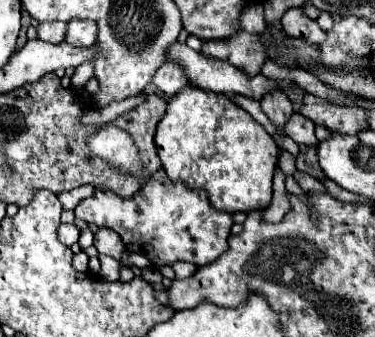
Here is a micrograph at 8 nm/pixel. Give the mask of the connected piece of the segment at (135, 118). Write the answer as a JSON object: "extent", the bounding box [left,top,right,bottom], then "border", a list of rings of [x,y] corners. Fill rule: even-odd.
{"extent":[114,94,166,172],"border":[[[152,94],[144,104],[140,104],[130,112],[124,112],[122,116],[118,116],[118,120],[114,120],[116,126],[122,126],[124,130],[130,130],[130,134],[134,134],[134,140],[142,150],[142,158],[146,158],[146,166],[150,166],[150,170],[154,172],[162,166],[156,154],[154,134],[164,112],[166,112],[166,102],[156,94]]]}

